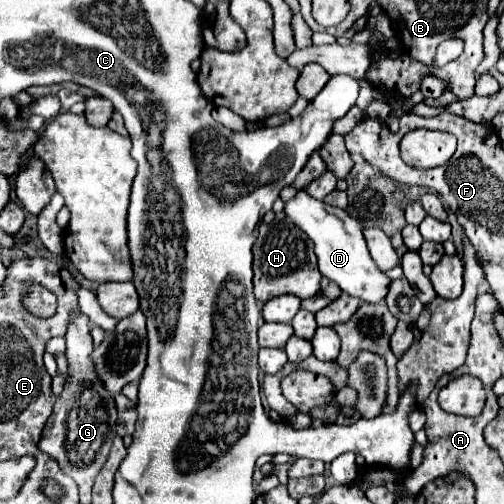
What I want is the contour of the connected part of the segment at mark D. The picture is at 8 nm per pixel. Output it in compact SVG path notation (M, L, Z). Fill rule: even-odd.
M298 191L294 195L294 199L286 201L284 213L294 225L298 225L298 229L302 229L314 241L318 269L324 277L334 281L344 293L356 295L370 303L376 303L386 297L390 279L382 271L376 269L376 265L368 253L360 221L350 217L344 209L326 205L324 201L316 201L306 191Z

